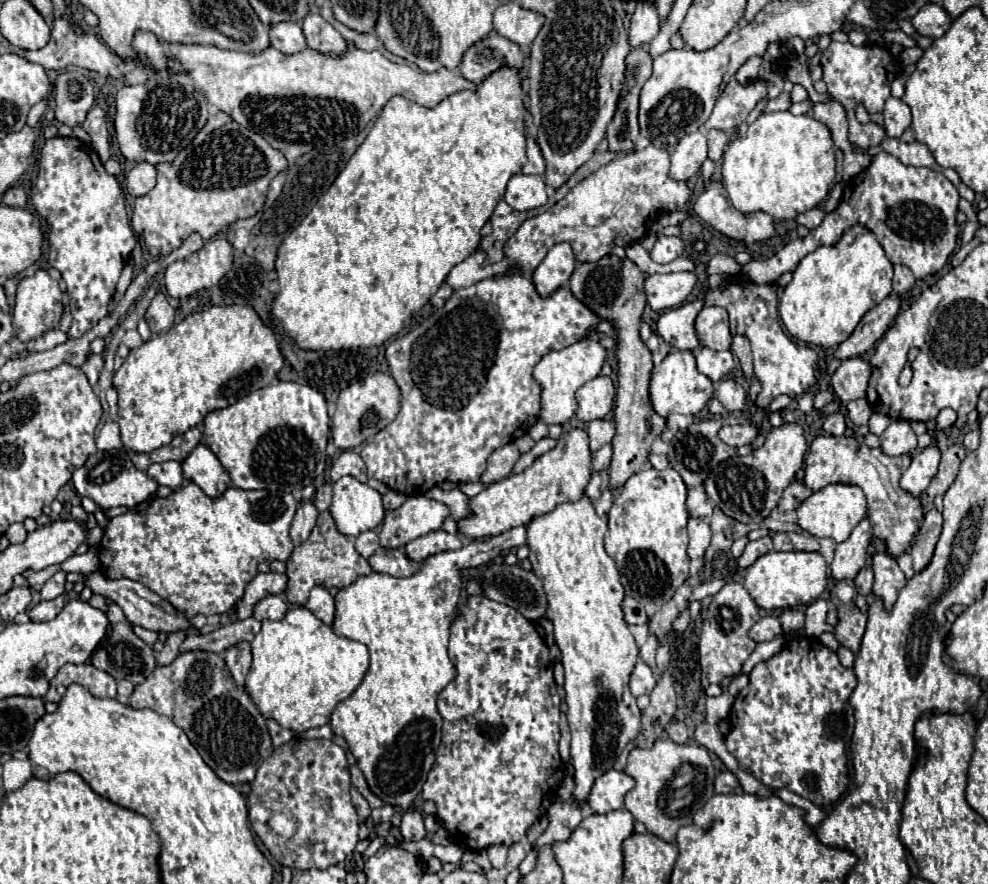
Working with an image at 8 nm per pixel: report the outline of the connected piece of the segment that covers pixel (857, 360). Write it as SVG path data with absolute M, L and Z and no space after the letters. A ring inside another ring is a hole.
M851 357L841 363L841 367L833 373L831 385L835 395L843 401L855 401L867 397L867 383L871 377L871 365L861 357Z

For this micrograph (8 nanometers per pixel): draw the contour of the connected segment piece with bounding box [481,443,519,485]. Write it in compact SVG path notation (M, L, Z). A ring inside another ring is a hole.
M513 443L505 445L503 449L497 449L487 459L487 467L485 467L483 475L481 475L481 483L491 485L495 481L501 481L501 479L509 477L513 465L517 463L517 459L519 459L519 451L517 451L517 447Z

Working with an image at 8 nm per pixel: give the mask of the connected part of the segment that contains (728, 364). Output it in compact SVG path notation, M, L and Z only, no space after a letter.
M709 347L697 349L695 359L697 359L697 369L703 375L707 375L713 383L717 383L723 375L727 375L735 365L731 351L713 351Z

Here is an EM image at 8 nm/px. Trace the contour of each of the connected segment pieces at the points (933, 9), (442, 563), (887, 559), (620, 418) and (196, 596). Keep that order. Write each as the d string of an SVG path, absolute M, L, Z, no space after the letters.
M925 5L913 19L911 19L913 27L917 29L919 35L925 35L925 37L931 37L931 39L937 39L941 37L953 23L953 19L949 17L949 13L945 11L943 5Z
M521 525L487 541L473 541L463 549L431 555L423 561L423 569L413 577L401 579L385 573L371 573L339 589L339 593L335 595L337 611L335 611L333 631L335 635L365 643L371 653L371 667L365 679L361 681L361 685L353 691L353 695L335 707L329 725L335 735L347 741L349 751L357 759L357 765L367 779L369 789L385 805L397 807L401 811L409 811L415 805L417 797L421 795L427 775L437 759L443 719L437 713L435 701L437 695L447 687L447 683L455 679L455 665L447 655L447 645L449 645L451 617L455 617L455 607L463 585L459 577L459 569L489 563L497 555L509 549L517 549L525 543L527 543L527 525Z
M879 553L873 557L873 571L875 571L873 593L877 599L883 601L885 609L891 609L897 601L899 591L905 587L907 579L899 569L897 561L887 553Z
M605 255L595 263L579 263L571 275L569 287L589 309L593 309L601 319L613 321L619 343L617 343L617 401L615 401L615 423L617 433L613 437L613 457L611 457L611 487L621 487L631 475L647 467L647 453L651 443L659 437L659 415L649 403L649 375L653 369L651 353L639 339L641 313L645 309L645 273L629 259L619 259L615 255Z
M195 483L175 489L165 499L155 499L147 509L113 517L101 539L101 571L109 579L133 579L169 601L187 619L195 615L227 613L243 595L247 583L259 573L257 565L267 561L287 561L293 553L289 527L297 501L289 493L243 491L229 487L219 499L207 497Z

